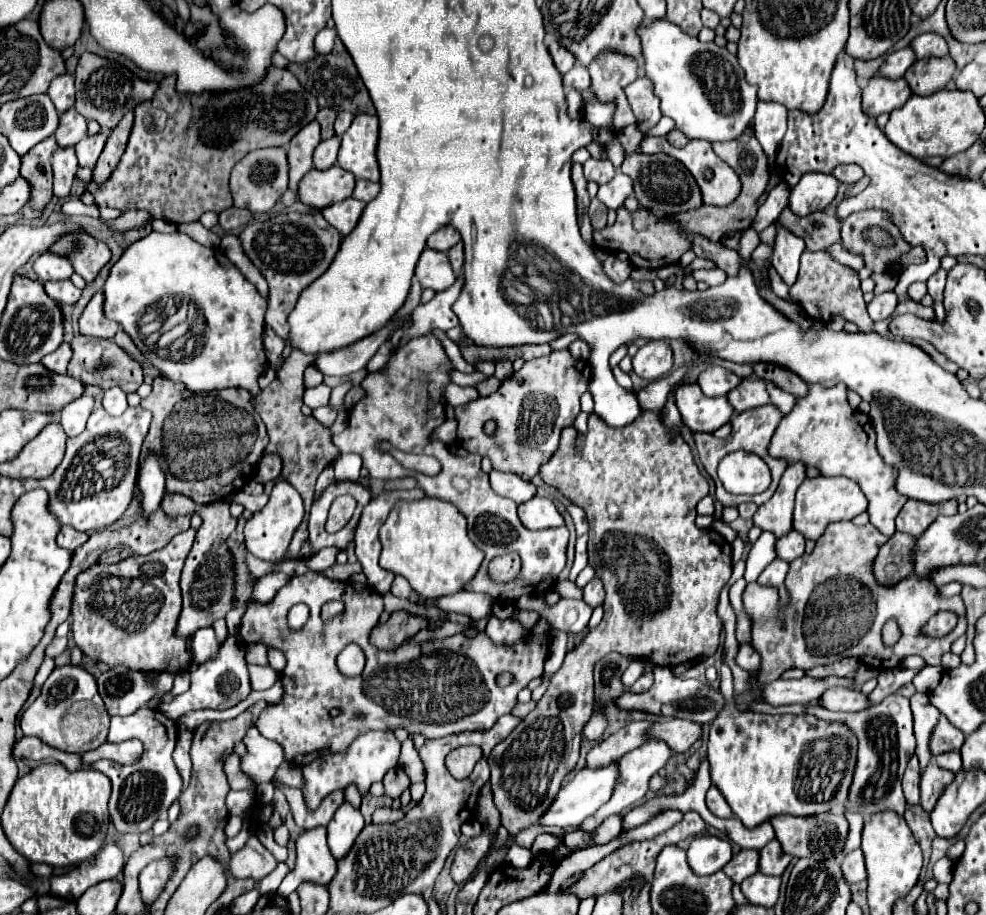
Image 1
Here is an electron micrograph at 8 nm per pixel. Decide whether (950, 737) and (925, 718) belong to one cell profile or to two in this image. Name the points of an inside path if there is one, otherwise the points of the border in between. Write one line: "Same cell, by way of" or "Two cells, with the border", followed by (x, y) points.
Two cells, with the border (934, 756), (930, 750), (930, 742), (933, 731), (942, 714)

